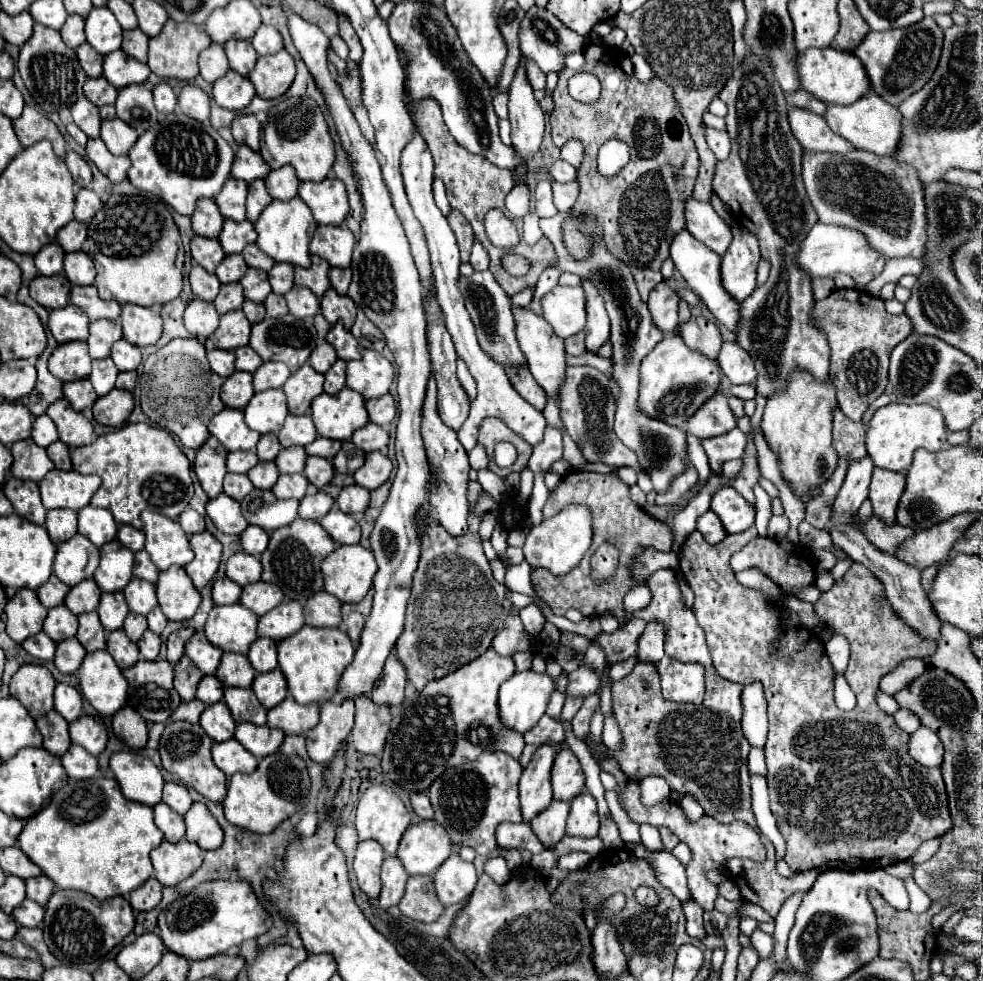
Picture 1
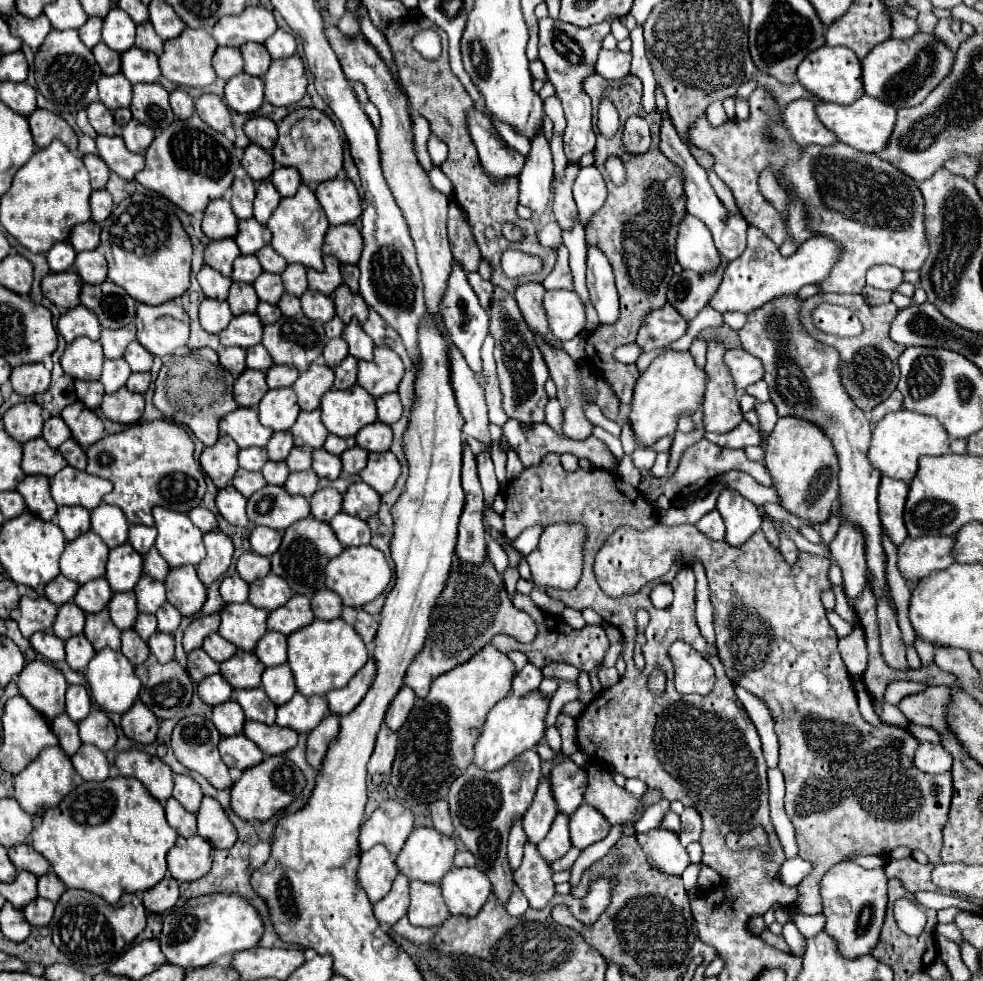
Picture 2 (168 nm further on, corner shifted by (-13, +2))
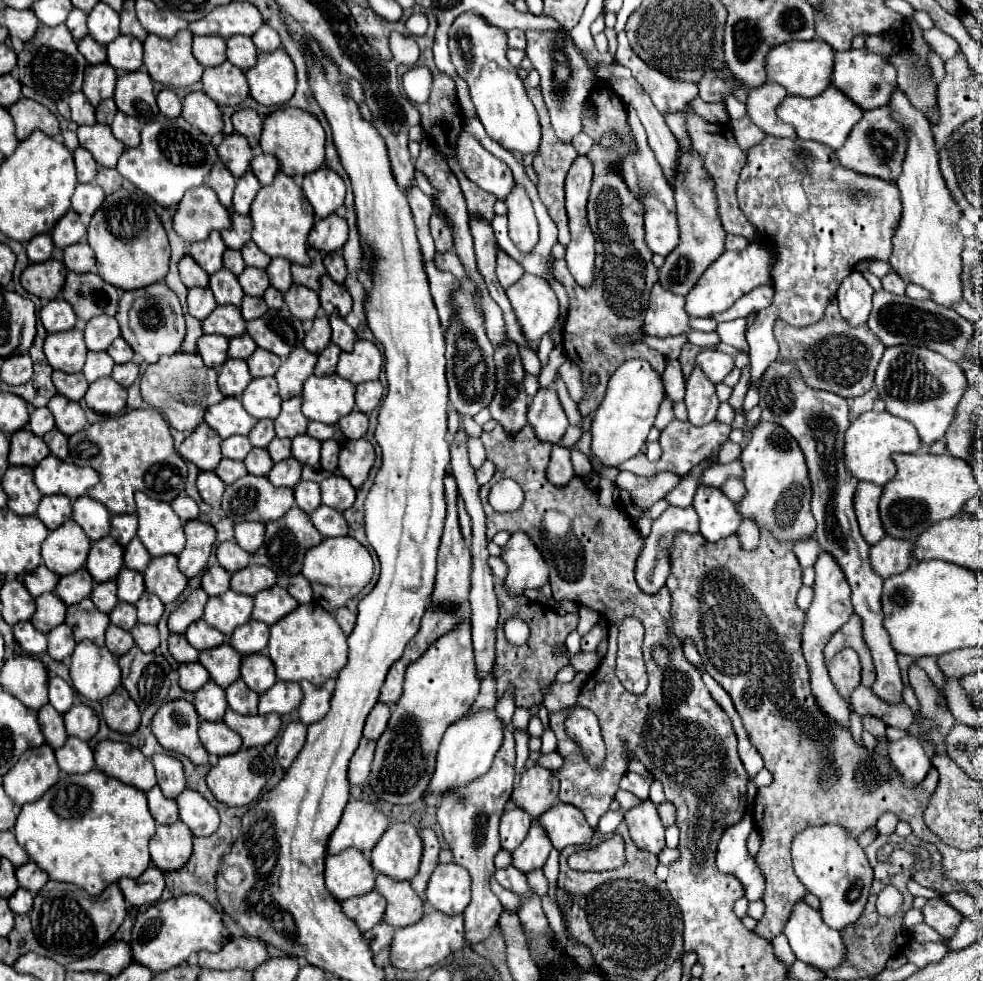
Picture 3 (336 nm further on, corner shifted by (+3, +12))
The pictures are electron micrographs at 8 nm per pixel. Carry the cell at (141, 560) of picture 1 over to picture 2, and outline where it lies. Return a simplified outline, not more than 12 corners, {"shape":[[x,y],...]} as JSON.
{"shape":[[158,549],[144,555],[144,573],[164,581],[168,563]]}

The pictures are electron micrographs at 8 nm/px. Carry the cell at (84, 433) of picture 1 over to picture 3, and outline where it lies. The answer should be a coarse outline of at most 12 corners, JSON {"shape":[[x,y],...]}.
{"shape":[[54,395],[48,409],[66,437],[88,425],[84,409],[64,395]]}

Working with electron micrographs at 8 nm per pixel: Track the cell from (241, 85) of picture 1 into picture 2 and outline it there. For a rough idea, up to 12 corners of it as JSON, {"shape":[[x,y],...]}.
{"shape":[[240,73],[226,83],[236,113],[256,113],[264,103],[260,77]]}

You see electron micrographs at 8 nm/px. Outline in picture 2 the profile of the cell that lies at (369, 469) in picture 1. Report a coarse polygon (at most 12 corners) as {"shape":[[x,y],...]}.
{"shape":[[392,451],[370,453],[360,479],[384,495],[402,465]]}

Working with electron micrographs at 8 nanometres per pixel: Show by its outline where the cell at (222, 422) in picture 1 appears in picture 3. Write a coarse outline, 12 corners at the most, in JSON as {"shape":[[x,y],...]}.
{"shape":[[238,397],[208,407],[204,421],[222,437],[248,435],[256,419]]}

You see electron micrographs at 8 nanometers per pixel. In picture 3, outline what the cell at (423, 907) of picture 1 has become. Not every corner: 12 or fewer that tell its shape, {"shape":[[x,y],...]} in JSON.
{"shape":[[376,877],[386,899],[384,921],[408,927],[424,915],[424,903],[408,881]]}

